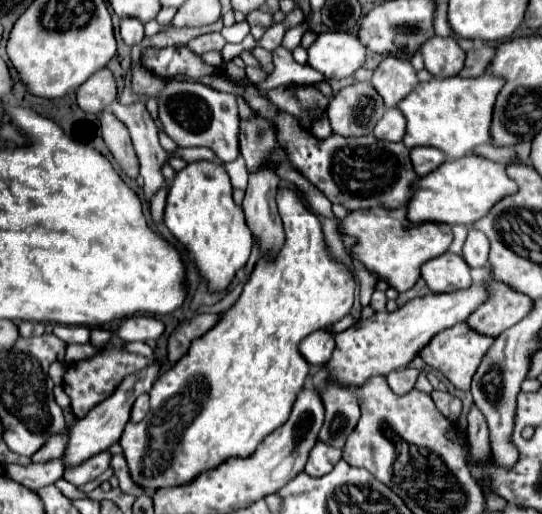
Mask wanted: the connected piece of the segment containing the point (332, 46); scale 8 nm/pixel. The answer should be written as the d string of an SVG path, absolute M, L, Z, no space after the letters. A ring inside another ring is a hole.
M323 32L307 50L309 66L325 78L347 78L365 64L367 48L355 34Z

